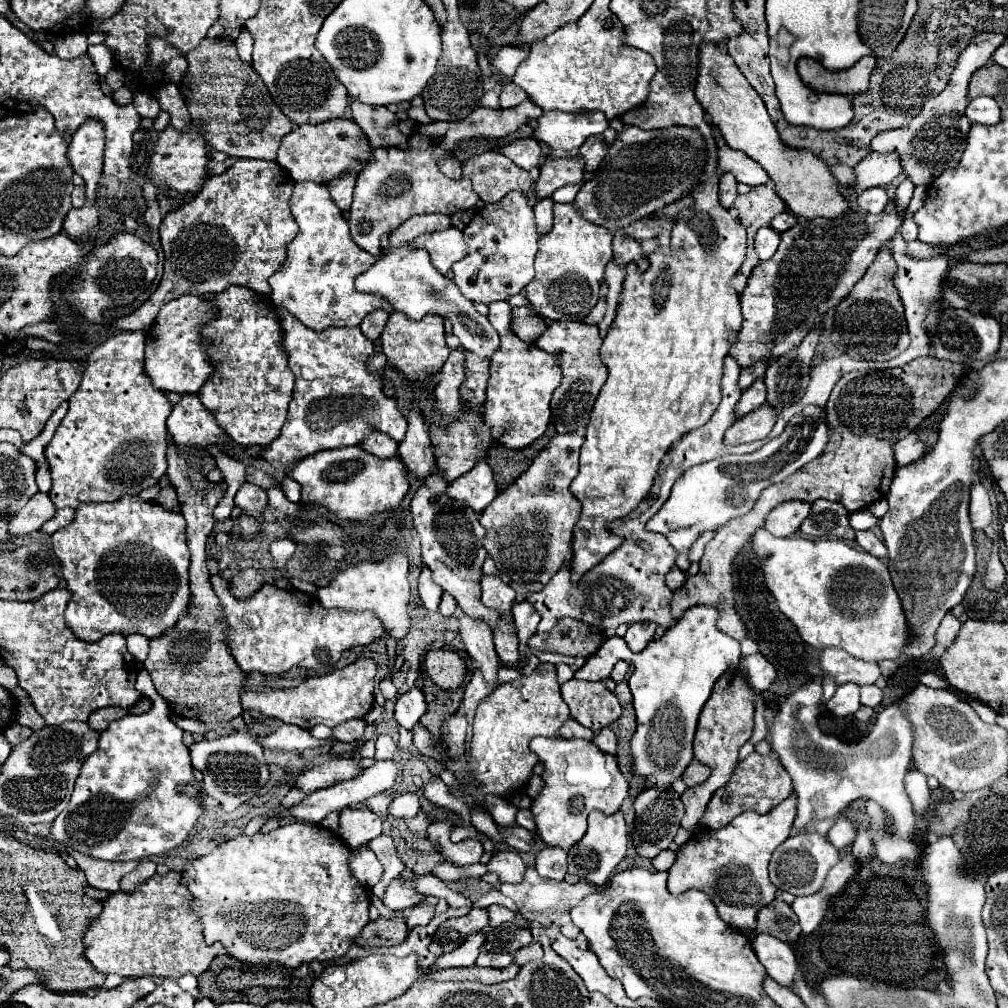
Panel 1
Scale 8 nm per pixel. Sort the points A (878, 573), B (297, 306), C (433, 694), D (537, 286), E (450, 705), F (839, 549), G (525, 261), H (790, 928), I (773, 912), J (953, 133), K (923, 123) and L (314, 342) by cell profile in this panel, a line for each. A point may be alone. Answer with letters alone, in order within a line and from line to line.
A F
B
C E
D
G
H I
J K
L

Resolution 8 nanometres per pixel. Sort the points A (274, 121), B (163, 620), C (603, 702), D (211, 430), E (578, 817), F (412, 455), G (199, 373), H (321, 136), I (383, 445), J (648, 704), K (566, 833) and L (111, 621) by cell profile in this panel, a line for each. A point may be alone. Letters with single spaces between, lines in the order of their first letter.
A
B L
C
D
E K
F
G
H
I
J

